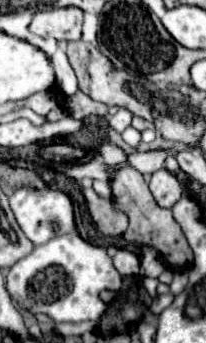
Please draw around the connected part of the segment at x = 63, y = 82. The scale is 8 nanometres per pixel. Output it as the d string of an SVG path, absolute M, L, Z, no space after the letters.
M57 42L57 50L51 54L51 62L53 62L53 70L55 70L55 78L57 78L57 88L71 96L75 94L79 88L77 88L77 78L75 78L75 72L67 60L67 54L63 50L63 44Z

